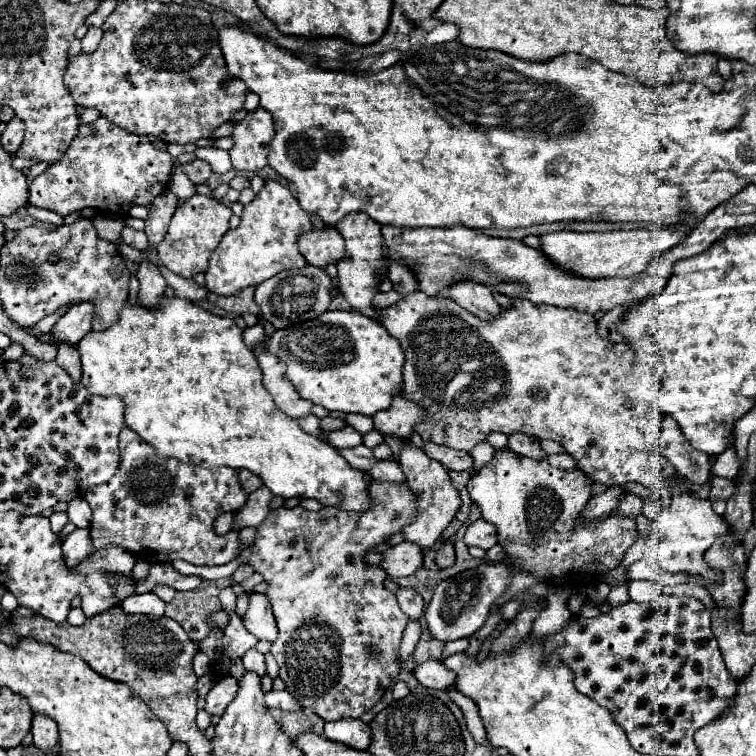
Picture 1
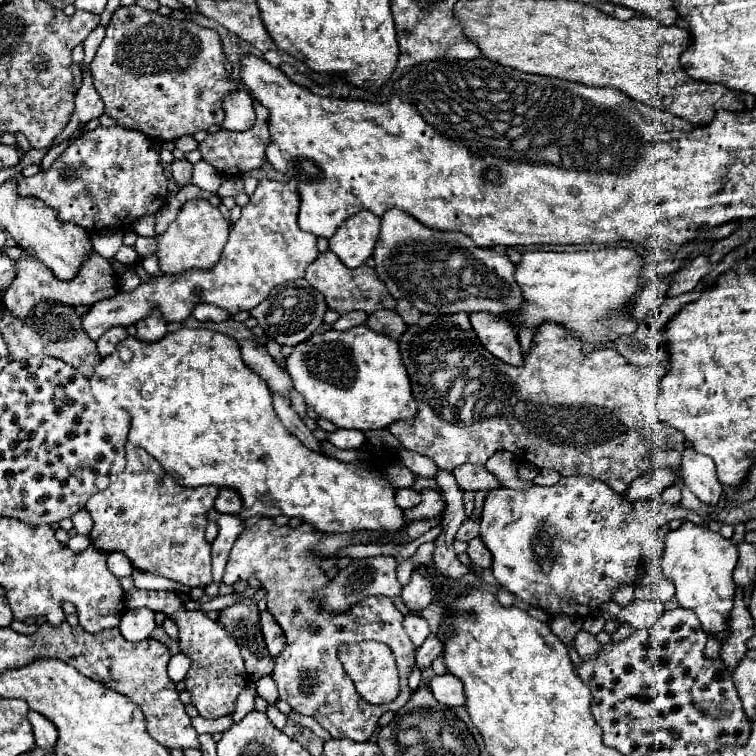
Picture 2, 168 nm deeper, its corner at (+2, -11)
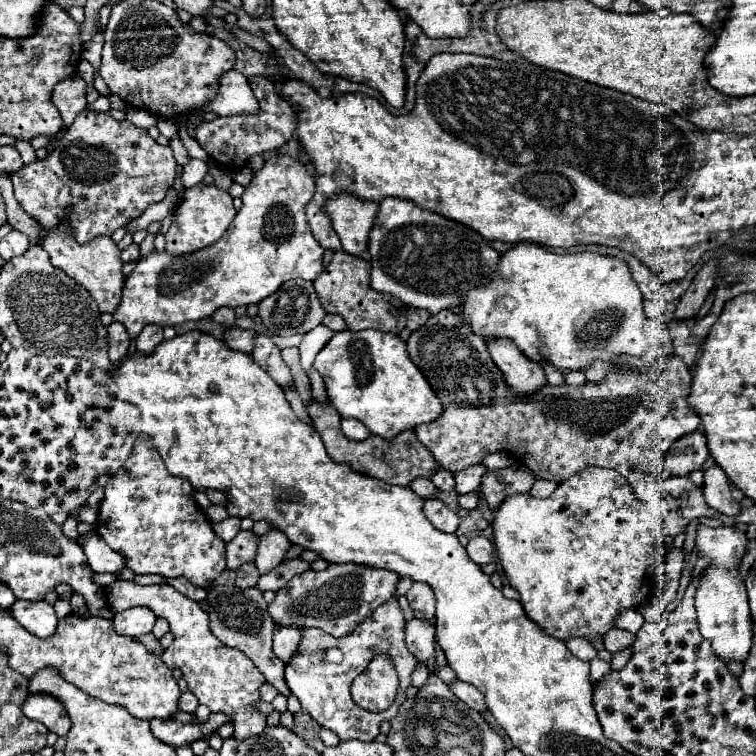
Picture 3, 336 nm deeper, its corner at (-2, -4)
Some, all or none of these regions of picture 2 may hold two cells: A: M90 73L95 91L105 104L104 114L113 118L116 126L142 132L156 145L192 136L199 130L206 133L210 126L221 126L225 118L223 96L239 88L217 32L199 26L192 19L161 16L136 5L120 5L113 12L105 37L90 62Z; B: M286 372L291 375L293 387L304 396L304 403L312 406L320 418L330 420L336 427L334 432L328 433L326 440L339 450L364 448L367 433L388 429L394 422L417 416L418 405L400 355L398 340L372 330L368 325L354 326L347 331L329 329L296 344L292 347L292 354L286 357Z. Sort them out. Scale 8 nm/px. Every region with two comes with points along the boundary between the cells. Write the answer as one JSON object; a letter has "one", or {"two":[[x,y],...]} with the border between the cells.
{"A":"one","B":{"two":[[336,429],[356,428],[366,433]]}}

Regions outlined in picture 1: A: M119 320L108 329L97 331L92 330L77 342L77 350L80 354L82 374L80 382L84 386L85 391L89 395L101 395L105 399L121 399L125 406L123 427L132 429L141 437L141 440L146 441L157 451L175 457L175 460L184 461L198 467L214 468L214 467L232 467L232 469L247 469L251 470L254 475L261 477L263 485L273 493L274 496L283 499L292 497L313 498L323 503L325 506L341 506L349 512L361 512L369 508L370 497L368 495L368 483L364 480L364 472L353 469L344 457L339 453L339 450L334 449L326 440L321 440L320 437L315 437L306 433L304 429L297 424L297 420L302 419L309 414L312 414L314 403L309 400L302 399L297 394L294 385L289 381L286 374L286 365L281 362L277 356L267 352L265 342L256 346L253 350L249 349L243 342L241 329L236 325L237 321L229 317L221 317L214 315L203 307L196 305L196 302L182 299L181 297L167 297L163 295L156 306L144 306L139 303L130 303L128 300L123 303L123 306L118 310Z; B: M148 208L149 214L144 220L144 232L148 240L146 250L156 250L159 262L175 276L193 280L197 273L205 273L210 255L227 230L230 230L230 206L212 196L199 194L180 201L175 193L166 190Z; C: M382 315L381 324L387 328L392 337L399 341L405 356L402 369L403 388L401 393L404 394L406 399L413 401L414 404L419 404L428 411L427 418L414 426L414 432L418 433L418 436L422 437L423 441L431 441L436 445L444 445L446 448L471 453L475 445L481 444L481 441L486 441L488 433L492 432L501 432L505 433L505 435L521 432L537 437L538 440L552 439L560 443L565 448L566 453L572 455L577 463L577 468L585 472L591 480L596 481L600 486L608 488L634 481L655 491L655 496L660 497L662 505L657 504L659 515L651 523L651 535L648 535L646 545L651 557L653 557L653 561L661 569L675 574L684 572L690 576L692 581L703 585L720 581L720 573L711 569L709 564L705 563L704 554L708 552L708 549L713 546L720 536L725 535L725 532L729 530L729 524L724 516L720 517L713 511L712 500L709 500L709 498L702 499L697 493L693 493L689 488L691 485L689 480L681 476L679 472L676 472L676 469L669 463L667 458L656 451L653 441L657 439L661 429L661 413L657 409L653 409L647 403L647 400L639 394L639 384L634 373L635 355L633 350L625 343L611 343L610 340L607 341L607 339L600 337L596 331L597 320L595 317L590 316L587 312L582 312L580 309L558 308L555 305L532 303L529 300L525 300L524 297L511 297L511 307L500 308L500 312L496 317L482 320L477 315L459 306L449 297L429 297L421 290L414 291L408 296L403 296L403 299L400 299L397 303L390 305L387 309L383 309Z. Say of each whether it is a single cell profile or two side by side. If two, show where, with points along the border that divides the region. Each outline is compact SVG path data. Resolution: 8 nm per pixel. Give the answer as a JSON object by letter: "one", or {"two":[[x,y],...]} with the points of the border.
{"A":{"two":[[253,350],[261,371],[261,382],[264,388],[272,398],[272,401],[296,420]]},"B":{"two":[[181,201],[174,210],[168,222],[166,233],[156,246],[156,249]]},"C":{"two":[[676,472],[666,483],[670,490],[670,501],[662,505]]}}

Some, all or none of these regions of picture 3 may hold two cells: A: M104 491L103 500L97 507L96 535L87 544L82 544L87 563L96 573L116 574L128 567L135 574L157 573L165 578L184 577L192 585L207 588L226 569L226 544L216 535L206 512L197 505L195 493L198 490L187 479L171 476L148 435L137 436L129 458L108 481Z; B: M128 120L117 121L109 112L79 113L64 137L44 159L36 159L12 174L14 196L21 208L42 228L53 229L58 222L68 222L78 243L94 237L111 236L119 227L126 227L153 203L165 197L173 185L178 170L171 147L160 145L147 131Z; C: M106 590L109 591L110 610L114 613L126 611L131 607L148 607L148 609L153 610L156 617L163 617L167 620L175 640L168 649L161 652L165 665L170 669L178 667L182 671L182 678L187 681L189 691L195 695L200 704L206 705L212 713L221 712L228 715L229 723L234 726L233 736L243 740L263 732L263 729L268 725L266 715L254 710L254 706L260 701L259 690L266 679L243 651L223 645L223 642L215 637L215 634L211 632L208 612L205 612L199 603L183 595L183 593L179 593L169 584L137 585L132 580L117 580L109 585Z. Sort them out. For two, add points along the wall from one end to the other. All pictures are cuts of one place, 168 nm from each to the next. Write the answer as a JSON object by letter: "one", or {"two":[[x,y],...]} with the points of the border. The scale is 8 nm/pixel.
{"A":{"two":[[96,535],[112,549],[117,550],[123,556],[127,566]]},"B":"one","C":"one"}

